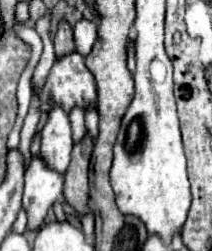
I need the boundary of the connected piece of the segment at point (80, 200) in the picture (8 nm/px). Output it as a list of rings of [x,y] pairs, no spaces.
[[[89,134],[83,136],[83,140],[79,140],[73,146],[71,152],[71,164],[65,172],[65,202],[69,206],[73,206],[79,214],[85,214],[89,210],[87,200],[89,200],[89,158],[91,158],[91,150],[93,150],[93,138]]]

